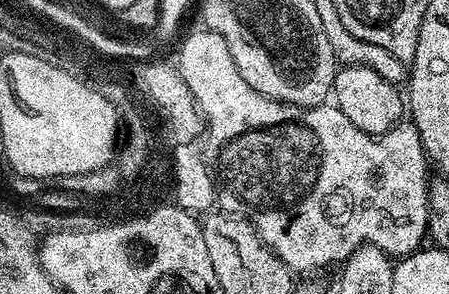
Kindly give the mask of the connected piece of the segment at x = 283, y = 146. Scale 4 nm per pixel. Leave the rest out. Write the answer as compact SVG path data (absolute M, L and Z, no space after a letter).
M208 29L200 30L193 31L185 40L184 38L180 40L181 52L178 53L177 59L175 58L175 66L180 71L183 81L187 81L187 89L191 89L193 100L197 102L203 116L203 123L207 128L207 139L209 135L210 149L218 151L217 167L215 163L216 182L220 186L221 183L225 186L226 193L237 202L236 210L253 224L253 228L261 234L261 240L289 266L290 271L300 273L300 271L321 271L324 267L335 266L336 268L338 265L344 265L351 257L351 253L355 253L355 249L366 245L383 249L390 257L404 257L418 250L424 244L421 242L426 242L429 230L429 184L431 182L429 167L431 171L431 163L427 158L425 146L421 144L417 126L413 122L402 121L387 133L368 135L363 133L363 129L359 129L359 125L351 125L351 121L335 105L296 107L267 97L251 89L251 85L243 81L239 69L235 69L231 49L227 49L227 41L223 41L219 33Z

